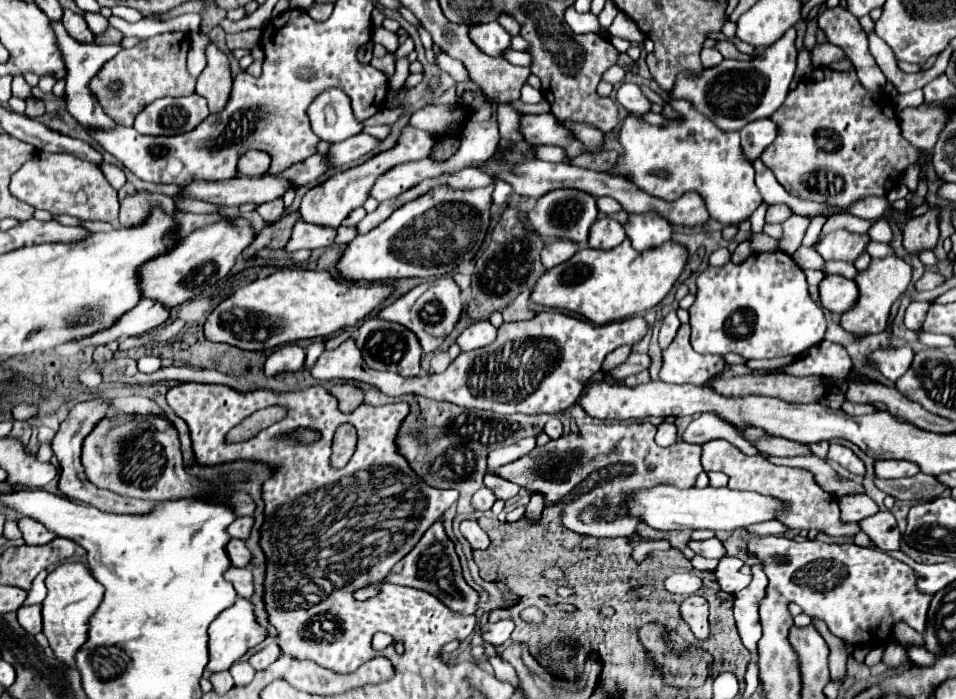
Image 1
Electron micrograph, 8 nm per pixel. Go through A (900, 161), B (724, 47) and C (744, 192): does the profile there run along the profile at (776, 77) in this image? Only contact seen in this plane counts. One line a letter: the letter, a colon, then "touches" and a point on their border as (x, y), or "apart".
A: touches (780, 105)
B: touches (737, 60)
C: touches (705, 115)

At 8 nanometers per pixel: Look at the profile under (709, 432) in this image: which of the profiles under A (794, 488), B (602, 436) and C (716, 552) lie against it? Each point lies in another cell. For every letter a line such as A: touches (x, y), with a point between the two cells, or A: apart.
A: touches (731, 445)
B: touches (691, 443)
C: apart

